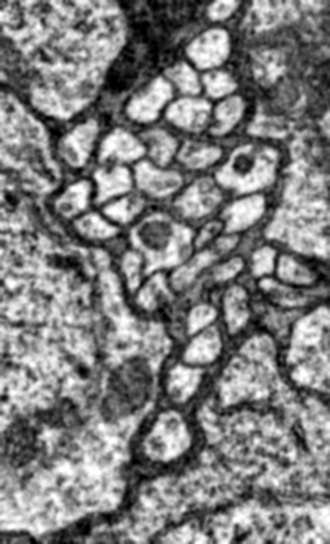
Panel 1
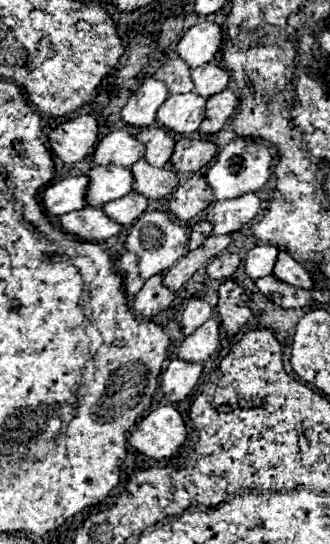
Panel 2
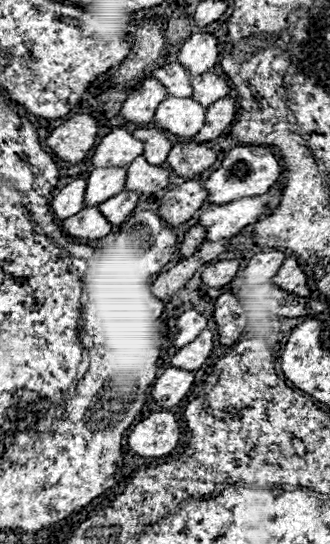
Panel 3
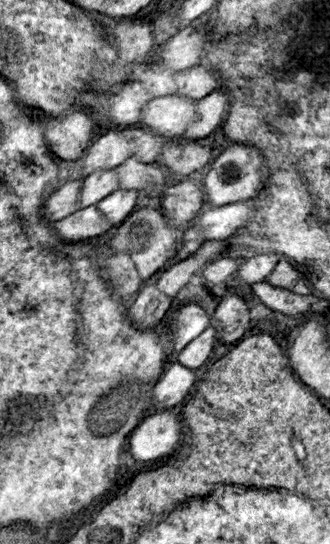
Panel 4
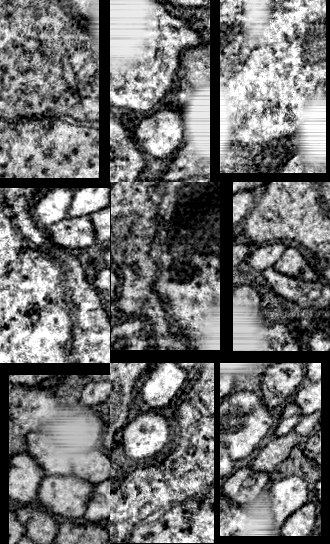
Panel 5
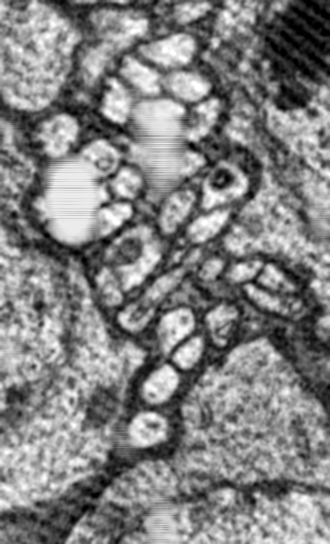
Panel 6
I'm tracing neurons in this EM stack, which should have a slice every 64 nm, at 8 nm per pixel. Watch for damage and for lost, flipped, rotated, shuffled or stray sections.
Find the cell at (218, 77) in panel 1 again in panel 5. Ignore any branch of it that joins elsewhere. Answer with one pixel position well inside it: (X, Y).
(95, 467)

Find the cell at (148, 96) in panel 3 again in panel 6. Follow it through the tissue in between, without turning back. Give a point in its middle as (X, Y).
(114, 106)

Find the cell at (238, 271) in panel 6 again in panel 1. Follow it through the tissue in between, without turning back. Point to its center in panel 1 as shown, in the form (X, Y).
(264, 262)

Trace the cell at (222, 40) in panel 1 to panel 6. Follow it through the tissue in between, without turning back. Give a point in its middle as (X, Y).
(177, 52)

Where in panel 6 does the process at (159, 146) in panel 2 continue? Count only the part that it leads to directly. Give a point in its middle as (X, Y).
(139, 154)

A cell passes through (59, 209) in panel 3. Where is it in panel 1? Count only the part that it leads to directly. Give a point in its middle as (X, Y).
(77, 198)

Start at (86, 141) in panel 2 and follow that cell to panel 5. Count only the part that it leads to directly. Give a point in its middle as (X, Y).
(161, 134)

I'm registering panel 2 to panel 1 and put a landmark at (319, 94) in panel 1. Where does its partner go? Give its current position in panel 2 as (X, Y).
(313, 94)

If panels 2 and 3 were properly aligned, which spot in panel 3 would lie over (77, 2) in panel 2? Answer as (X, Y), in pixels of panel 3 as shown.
(74, 3)

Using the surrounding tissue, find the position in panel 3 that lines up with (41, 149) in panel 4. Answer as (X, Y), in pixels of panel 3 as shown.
(35, 150)

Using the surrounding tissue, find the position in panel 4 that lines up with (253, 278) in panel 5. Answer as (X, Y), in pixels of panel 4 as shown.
(240, 291)

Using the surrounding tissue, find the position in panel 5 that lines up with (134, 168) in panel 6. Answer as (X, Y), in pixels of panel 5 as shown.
(30, 543)

